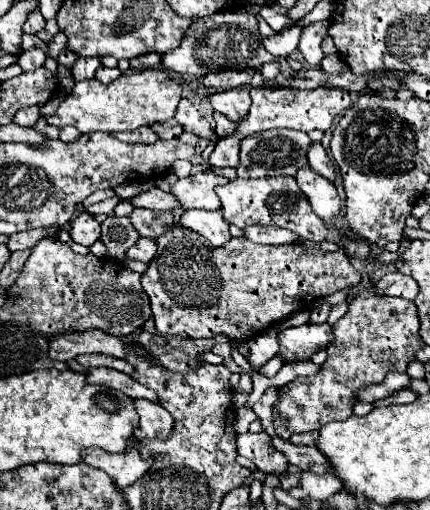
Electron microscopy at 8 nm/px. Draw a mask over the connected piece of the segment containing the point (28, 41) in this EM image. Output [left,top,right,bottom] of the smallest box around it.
[22,33,49,56]

